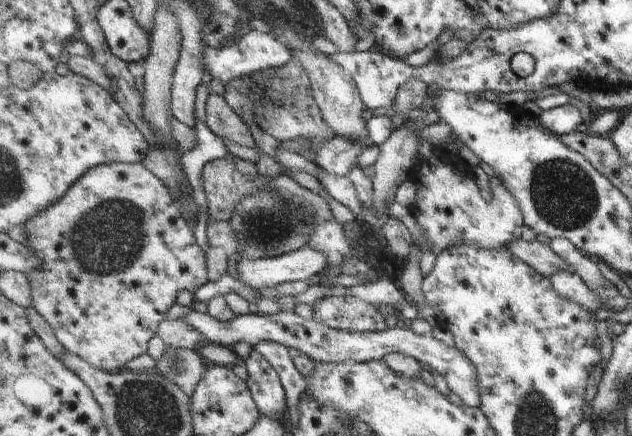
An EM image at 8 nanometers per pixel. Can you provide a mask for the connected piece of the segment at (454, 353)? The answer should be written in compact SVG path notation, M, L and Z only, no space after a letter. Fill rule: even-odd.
M192 310L183 318L194 326L211 344L232 348L239 343L251 346L263 342L279 342L287 348L296 348L317 363L337 363L355 361L366 363L372 360L383 359L390 352L402 352L416 358L424 368L435 370L448 384L448 388L470 407L479 407L481 404L477 386L478 372L476 366L456 346L449 347L445 342L433 338L431 334L417 335L410 328L387 329L384 331L359 332L344 331L328 327L315 319L306 319L299 316L294 310L279 311L266 315L254 311L246 315L237 315L229 322L217 320L208 312L201 314Z

